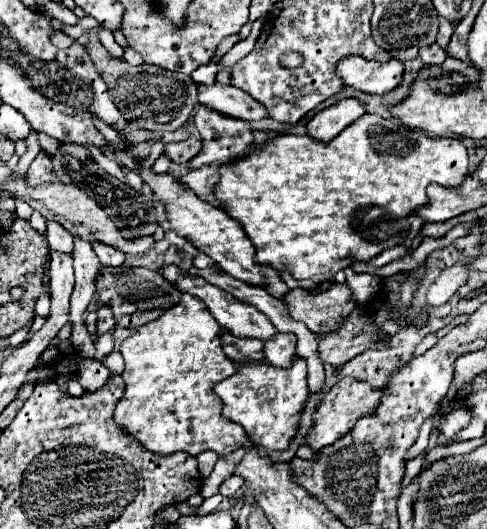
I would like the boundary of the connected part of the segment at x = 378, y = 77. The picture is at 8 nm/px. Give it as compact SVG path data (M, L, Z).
M348 56L336 68L344 82L366 94L386 94L402 84L404 64L400 60L370 62L358 56Z

